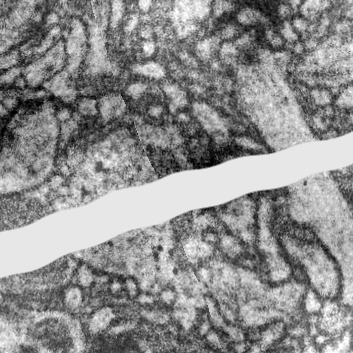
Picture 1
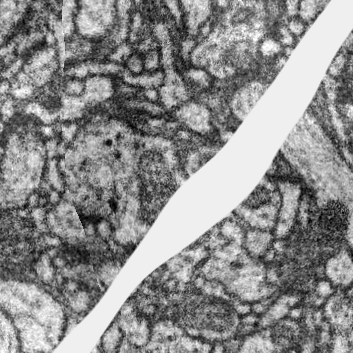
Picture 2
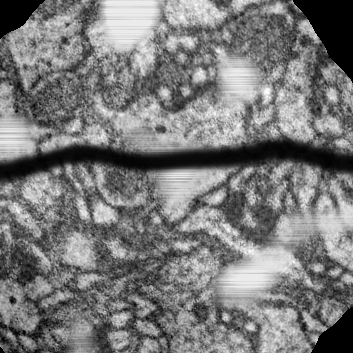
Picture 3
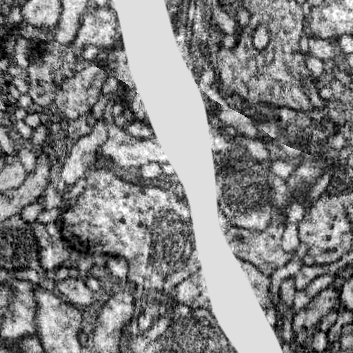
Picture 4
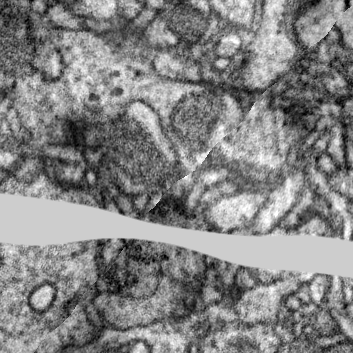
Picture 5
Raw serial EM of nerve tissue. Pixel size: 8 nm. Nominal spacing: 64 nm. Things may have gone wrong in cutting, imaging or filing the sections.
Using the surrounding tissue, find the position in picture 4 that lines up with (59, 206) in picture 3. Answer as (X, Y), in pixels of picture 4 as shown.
(328, 214)

